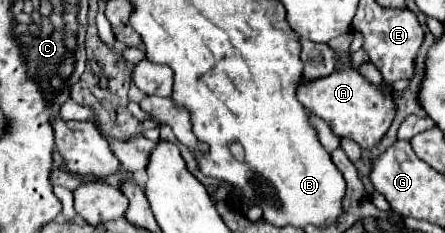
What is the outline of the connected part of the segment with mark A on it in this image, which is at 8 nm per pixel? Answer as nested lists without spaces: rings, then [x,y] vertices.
[[[354,68],[334,70],[330,76],[318,80],[302,80],[298,84],[296,94],[298,100],[304,104],[304,108],[310,114],[322,118],[338,138],[350,138],[360,148],[374,148],[390,128],[396,112],[396,104],[392,96],[372,86]]]

